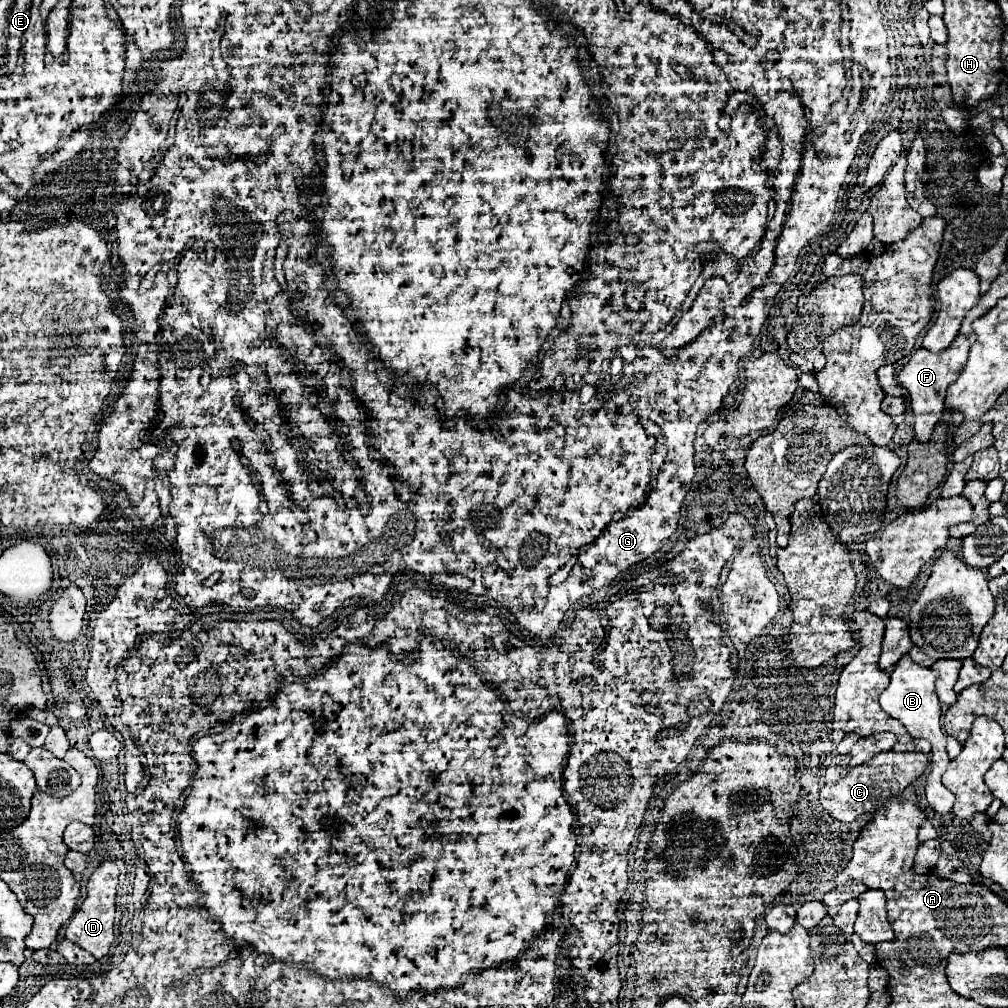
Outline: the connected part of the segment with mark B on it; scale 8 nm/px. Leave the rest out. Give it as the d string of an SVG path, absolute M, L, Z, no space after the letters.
M906 654L894 666L894 672L890 674L890 686L880 694L880 706L886 714L900 720L912 738L930 740L930 744L932 744L932 762L930 762L932 770L928 774L928 782L926 782L926 798L928 798L928 804L936 812L948 814L948 812L952 812L952 806L954 806L954 794L940 780L944 770L950 764L950 758L946 754L946 734L944 734L942 724L940 724L942 708L940 708L940 700L934 692L934 682L936 682L936 670L916 664L910 658L910 654Z

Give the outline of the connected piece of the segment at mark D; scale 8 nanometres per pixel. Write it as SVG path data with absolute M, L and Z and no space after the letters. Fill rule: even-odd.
M100 864L88 880L88 896L82 902L80 910L72 916L70 926L66 928L66 938L80 948L88 950L96 958L108 954L114 942L114 918L116 918L116 886L118 886L118 868L104 868Z

